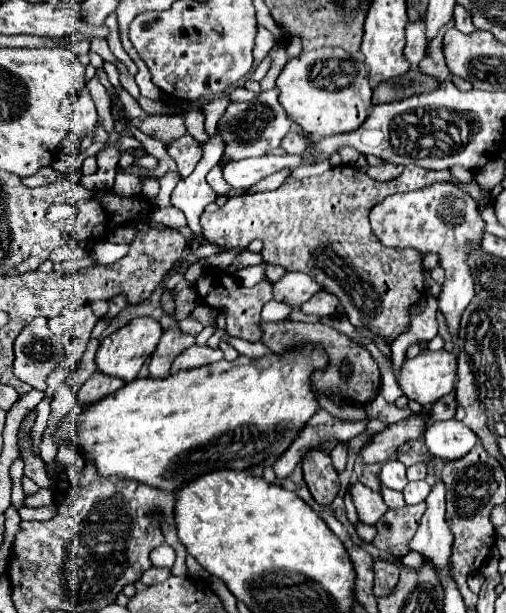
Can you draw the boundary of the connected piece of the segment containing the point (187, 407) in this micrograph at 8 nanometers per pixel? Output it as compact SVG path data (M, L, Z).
M305 345L283 355L273 353L261 359L239 355L235 361L223 359L205 367L179 371L177 375L169 375L165 379L135 379L113 395L83 407L77 417L65 415L57 423L53 439L57 447L71 441L81 441L79 449L85 455L85 463L91 463L101 477L131 479L175 493L193 477L197 479L217 469L243 471L271 455L281 455L293 443L309 417L319 409L309 375L325 365L327 355L321 349L317 351Z

